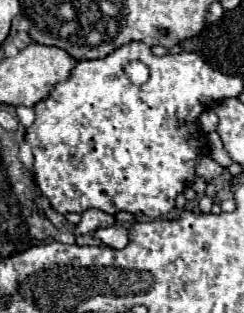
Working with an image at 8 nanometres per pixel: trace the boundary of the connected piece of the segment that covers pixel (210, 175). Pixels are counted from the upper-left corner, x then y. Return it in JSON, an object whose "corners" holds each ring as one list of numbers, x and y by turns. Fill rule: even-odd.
{"corners":[[202,157,198,167,196,167,196,175,202,177,206,183,212,183,222,173,224,173,224,167,218,165,214,159,208,159,208,157]]}

